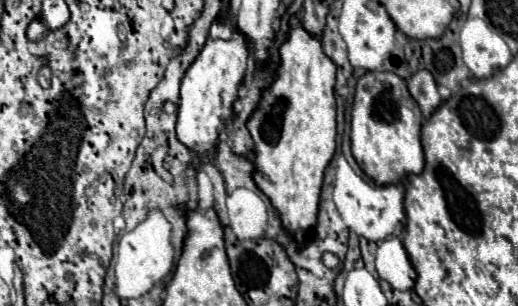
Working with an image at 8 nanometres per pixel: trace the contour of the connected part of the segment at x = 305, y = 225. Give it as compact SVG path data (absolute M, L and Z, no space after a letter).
M296 16L290 26L290 38L280 46L278 78L264 92L248 130L256 144L254 182L270 198L282 224L304 244L316 224L322 176L336 150L336 66Z

